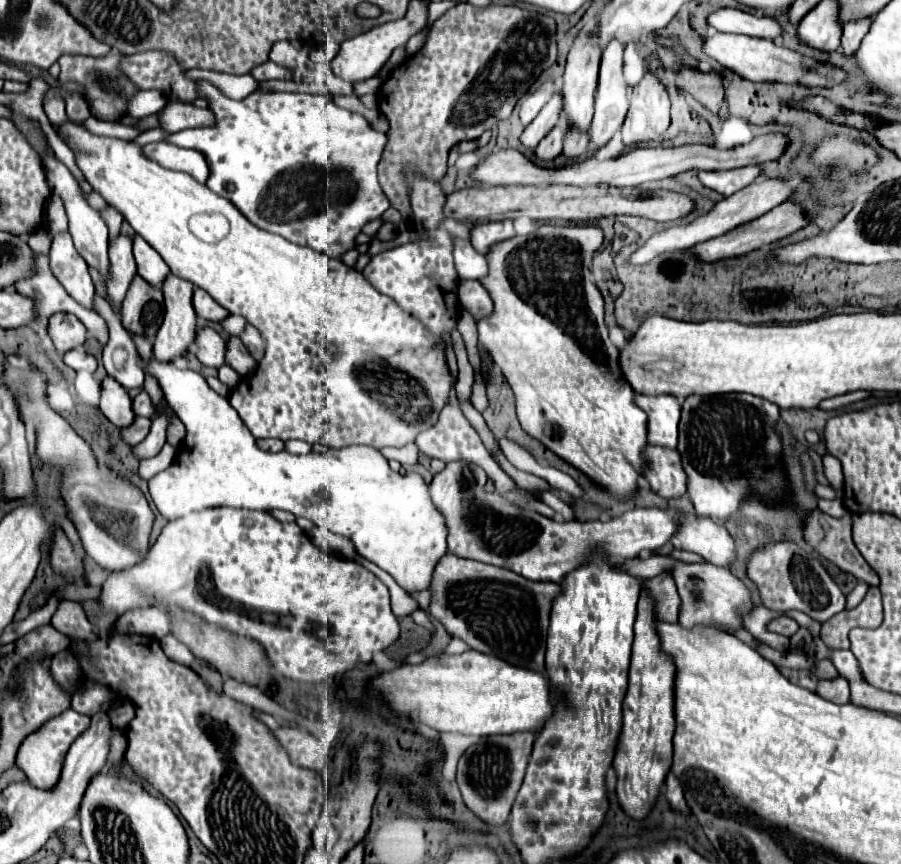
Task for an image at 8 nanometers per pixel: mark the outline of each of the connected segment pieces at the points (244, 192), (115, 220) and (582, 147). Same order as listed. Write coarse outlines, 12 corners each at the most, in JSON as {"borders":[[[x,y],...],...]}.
{"borders":[[[200,80],[168,142],[254,226],[330,258],[390,208],[386,136],[326,96]],[[108,205],[100,215],[109,235],[118,236],[122,216]],[[566,132],[564,154],[584,156],[590,132]]]}

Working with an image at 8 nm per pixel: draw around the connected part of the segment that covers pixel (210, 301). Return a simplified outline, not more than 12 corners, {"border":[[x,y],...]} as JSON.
{"border":[[194,288],[194,310],[200,318],[222,322],[230,312],[208,292]]}

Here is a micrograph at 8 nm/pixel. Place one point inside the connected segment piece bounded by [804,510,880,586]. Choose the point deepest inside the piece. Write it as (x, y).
(832, 537)

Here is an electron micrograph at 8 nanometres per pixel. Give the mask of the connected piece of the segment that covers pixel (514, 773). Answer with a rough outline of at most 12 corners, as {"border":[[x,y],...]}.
{"border":[[536,732],[484,736],[458,762],[464,804],[502,826]]}

